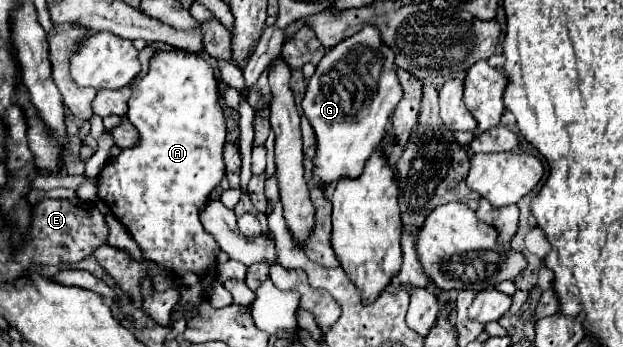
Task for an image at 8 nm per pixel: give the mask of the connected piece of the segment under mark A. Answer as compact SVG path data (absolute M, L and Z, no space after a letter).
M184 49L158 51L150 59L148 73L132 85L132 95L128 101L126 117L136 127L140 137L134 147L126 147L118 157L108 159L96 177L98 197L110 207L112 215L122 225L126 225L132 239L140 245L142 257L164 267L174 279L174 289L180 293L180 301L174 305L172 313L176 309L198 307L204 299L208 299L216 281L216 257L220 249L212 235L204 231L200 223L200 209L204 209L212 189L220 185L226 173L222 159L222 147L226 141L226 115L220 99L222 93L218 89L214 67L208 65L202 55Z

